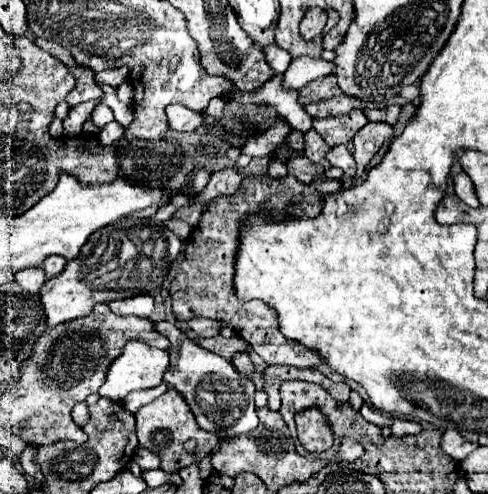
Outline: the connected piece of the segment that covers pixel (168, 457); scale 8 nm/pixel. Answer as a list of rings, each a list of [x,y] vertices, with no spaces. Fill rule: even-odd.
[[[169,388],[161,398],[153,400],[151,404],[139,408],[139,412],[135,414],[137,420],[137,438],[139,438],[139,446],[153,450],[159,458],[161,458],[161,466],[165,472],[179,472],[181,468],[191,466],[193,462],[197,462],[199,458],[205,458],[207,454],[211,454],[217,446],[219,446],[219,438],[213,432],[205,432],[197,426],[193,412],[185,406],[183,396],[179,396],[179,392],[173,392],[173,388]],[[193,438],[197,440],[197,450],[195,452],[187,452],[183,448],[183,444]]]

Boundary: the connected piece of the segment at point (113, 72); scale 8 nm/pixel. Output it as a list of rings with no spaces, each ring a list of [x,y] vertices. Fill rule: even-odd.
[[[111,68],[111,70],[103,70],[103,72],[97,72],[95,74],[95,78],[99,80],[99,82],[105,82],[105,84],[109,84],[109,86],[119,86],[119,84],[123,84],[125,80],[127,80],[127,76],[129,76],[129,70],[125,68]]]

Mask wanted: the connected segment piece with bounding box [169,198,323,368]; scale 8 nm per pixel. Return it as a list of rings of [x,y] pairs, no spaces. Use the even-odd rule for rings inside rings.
[[[215,198],[209,202],[207,212],[201,216],[199,226],[189,236],[185,246],[185,260],[179,266],[177,276],[169,284],[169,294],[173,300],[173,316],[177,320],[191,318],[211,318],[219,322],[233,324],[237,336],[241,336],[267,364],[289,364],[297,368],[317,366],[323,360],[315,356],[309,348],[295,344],[295,340],[287,340],[277,326],[275,312],[267,308],[261,300],[251,300],[243,304],[237,300],[233,290],[233,258],[239,246],[239,228],[241,228],[241,210],[225,204],[225,198]]]

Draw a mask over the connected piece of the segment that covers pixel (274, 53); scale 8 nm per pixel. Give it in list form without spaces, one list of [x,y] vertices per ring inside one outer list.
[[[269,44],[263,48],[263,54],[265,54],[265,60],[267,64],[275,70],[275,74],[283,74],[291,62],[291,54],[287,50],[283,50],[281,46],[277,44]]]

